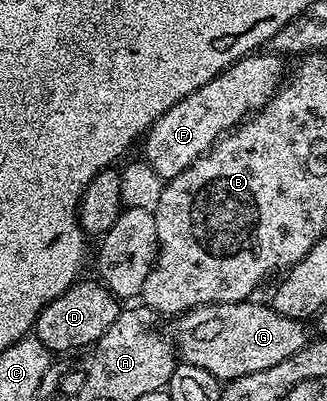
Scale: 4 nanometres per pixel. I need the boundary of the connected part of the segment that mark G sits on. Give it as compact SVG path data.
M255 301L214 302L184 310L174 319L173 345L178 357L229 383L234 378L249 376L249 372L273 368L273 364L281 364L281 360L307 346L309 333L300 319L279 314L270 305Z

